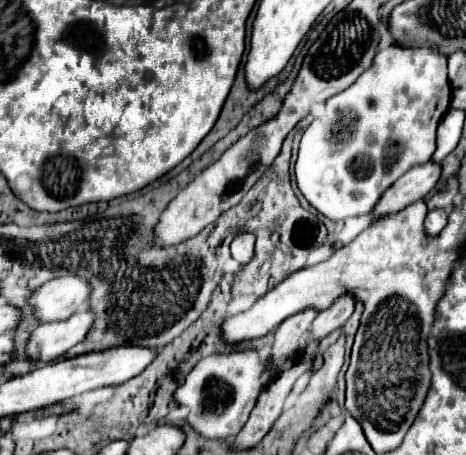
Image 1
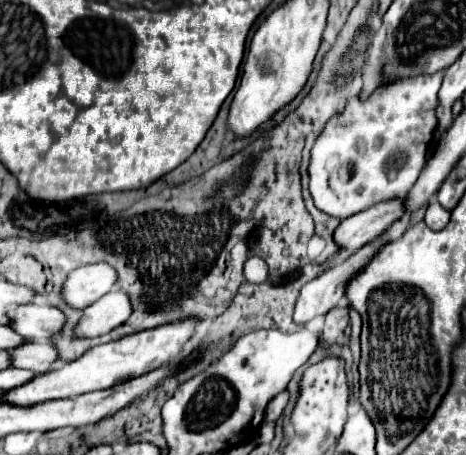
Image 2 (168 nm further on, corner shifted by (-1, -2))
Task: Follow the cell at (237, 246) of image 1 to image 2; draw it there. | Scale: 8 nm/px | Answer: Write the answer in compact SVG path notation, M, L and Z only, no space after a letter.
M250 257L244 265L244 275L250 283L264 283L268 279L268 265L260 257Z

